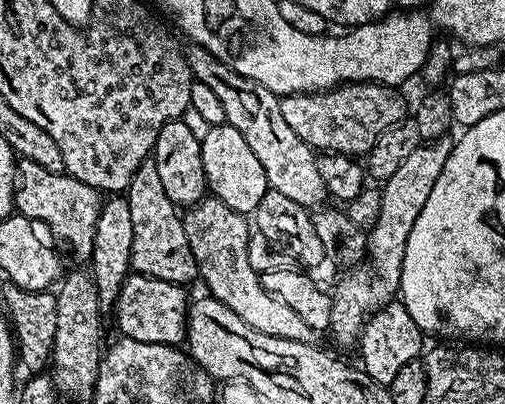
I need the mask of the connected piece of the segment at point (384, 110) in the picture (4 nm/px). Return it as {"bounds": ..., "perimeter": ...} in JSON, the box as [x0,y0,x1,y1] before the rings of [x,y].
{"bounds":[281,83,406,157],"perimeter":[[[342,83],[324,93],[284,96],[281,108],[287,125],[314,152],[364,157],[391,125],[406,118],[405,99],[399,92],[384,83]]]}

